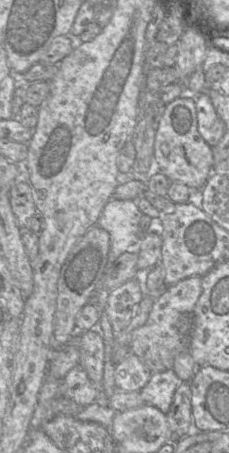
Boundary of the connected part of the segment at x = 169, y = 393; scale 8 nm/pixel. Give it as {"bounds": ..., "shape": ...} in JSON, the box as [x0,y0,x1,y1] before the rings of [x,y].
{"bounds":[139,369,181,415],"shape":[[[169,369],[152,374],[149,382],[139,392],[146,404],[158,408],[166,415],[181,382],[174,370]]]}

